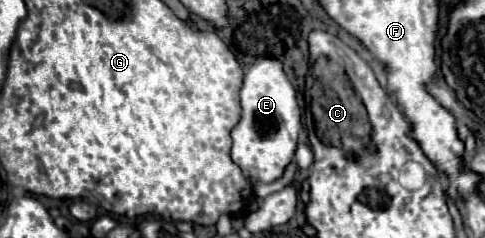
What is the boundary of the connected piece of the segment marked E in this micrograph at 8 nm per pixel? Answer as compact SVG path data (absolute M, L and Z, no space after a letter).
M264 57L244 70L241 87L241 119L231 131L231 159L245 179L273 183L283 177L287 165L293 163L301 131L301 113L297 93L283 73L283 65L274 57Z

